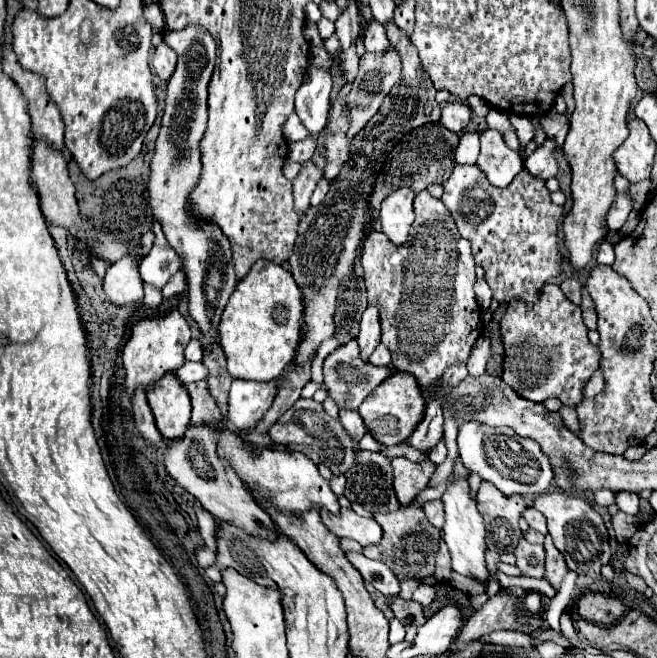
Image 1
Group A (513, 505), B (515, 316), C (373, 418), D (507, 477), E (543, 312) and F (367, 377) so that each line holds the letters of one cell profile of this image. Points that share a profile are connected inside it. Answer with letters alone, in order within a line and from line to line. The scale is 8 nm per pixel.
A
B E
C
D
F

